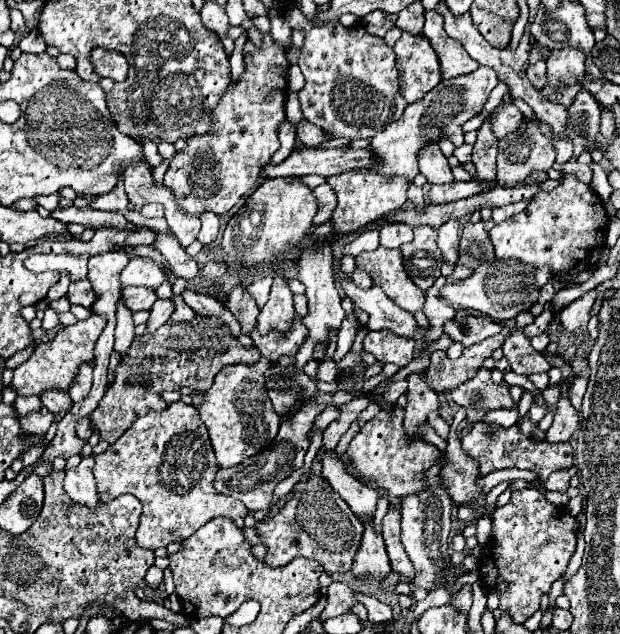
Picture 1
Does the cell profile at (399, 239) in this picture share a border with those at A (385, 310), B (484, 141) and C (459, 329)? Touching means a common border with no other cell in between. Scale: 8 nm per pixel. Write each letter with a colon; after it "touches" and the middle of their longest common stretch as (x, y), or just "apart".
A: apart
B: apart
C: apart

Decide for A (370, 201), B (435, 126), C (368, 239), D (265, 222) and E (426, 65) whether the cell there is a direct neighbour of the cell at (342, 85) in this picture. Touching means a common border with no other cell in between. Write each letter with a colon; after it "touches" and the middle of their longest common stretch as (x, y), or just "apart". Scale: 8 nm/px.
A: apart
B: touches (392, 122)
C: apart
D: apart
E: touches (398, 77)

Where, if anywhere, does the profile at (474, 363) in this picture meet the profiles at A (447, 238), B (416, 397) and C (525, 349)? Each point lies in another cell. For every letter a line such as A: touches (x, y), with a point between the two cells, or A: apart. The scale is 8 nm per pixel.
A: apart
B: touches (429, 383)
C: touches (508, 337)

